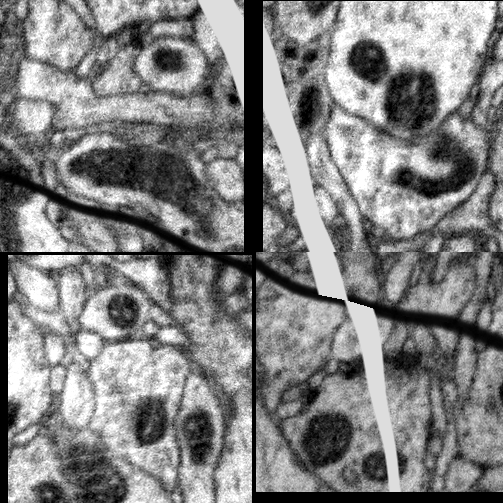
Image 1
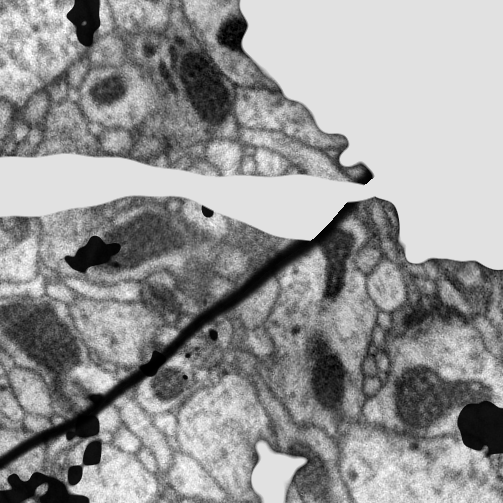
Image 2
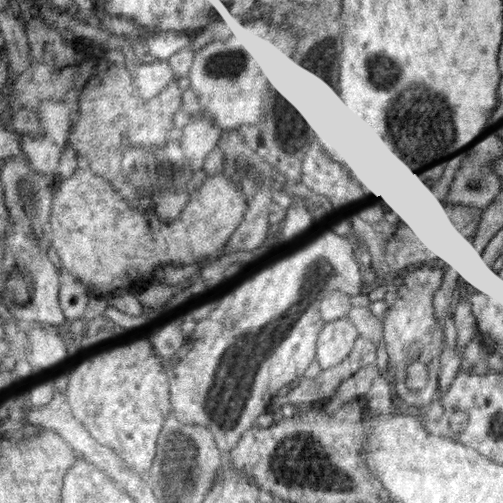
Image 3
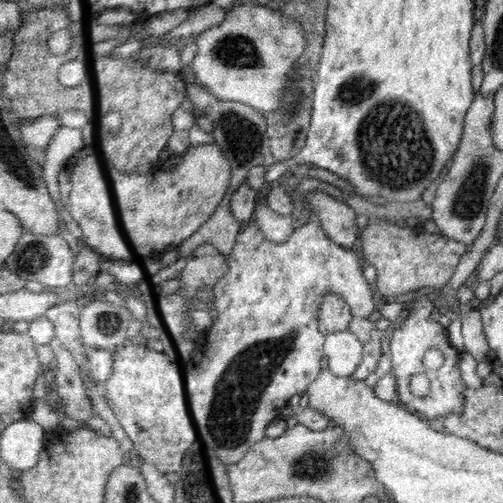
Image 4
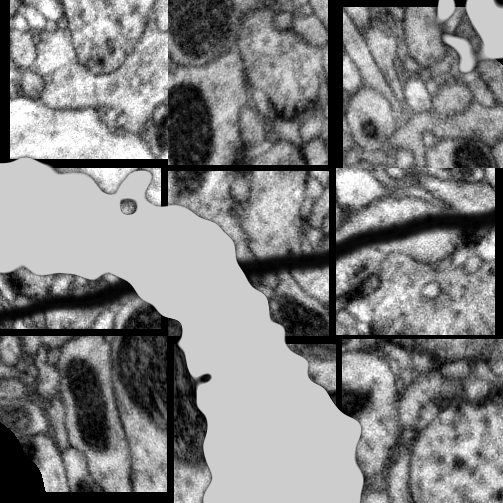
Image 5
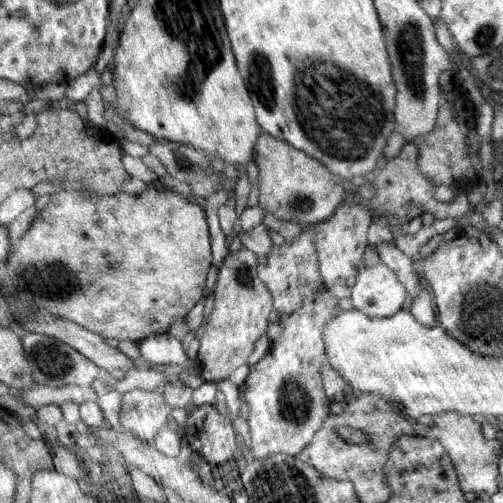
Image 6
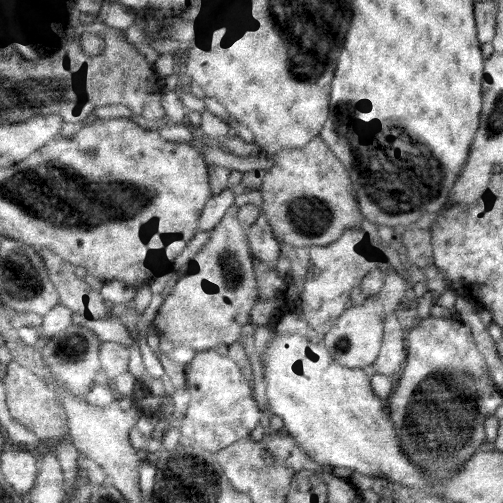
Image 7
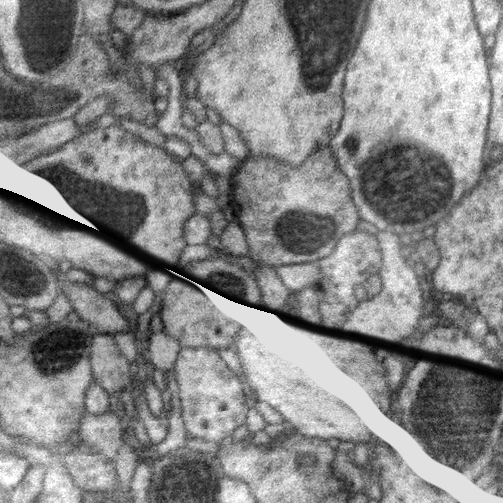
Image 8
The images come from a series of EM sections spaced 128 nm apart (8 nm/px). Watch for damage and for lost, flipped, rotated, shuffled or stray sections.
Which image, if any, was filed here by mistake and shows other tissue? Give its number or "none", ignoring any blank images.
none

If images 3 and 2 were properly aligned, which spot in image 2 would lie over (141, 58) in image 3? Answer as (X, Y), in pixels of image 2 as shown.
(48, 120)

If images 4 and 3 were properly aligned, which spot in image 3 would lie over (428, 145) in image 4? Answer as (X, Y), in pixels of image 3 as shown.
(455, 137)

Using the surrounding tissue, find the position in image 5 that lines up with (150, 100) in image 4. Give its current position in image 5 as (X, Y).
(397, 316)

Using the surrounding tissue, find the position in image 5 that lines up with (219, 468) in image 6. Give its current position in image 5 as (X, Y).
(271, 36)

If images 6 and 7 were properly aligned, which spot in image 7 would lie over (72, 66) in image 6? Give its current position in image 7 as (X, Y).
(166, 6)

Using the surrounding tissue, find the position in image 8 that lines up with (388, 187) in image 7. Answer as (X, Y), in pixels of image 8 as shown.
(395, 196)

